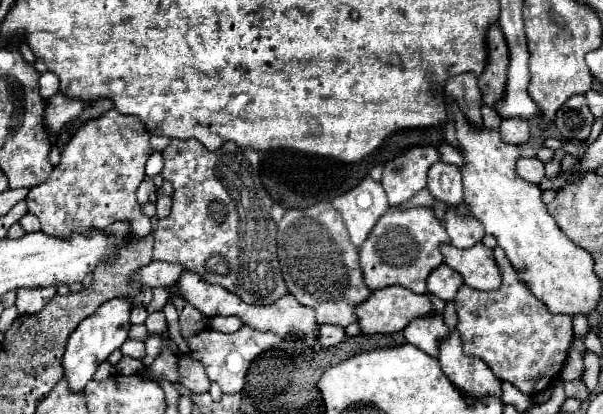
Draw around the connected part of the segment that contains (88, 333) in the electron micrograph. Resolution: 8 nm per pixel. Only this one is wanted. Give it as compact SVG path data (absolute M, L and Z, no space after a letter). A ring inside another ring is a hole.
M113 298L107 300L105 304L101 304L91 316L87 316L77 328L75 332L69 336L65 354L63 354L63 370L65 370L65 380L69 384L71 392L83 392L85 384L89 380L93 380L93 374L97 372L99 364L103 360L107 360L107 356L121 348L121 344L127 340L127 332L129 332L129 312L131 312L131 300L127 298Z

